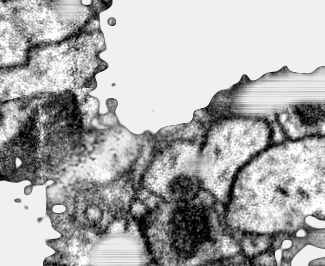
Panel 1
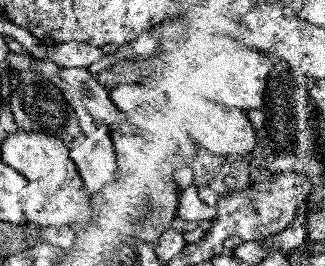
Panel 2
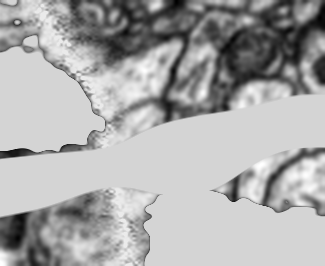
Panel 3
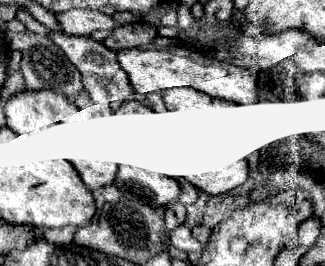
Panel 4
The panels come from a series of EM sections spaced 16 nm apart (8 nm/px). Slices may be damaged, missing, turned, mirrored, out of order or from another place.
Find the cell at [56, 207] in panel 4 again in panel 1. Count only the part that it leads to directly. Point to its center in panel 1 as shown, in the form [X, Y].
[287, 189]

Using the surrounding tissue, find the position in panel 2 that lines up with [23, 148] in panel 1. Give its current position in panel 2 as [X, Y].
[318, 127]

